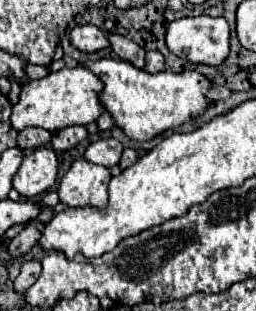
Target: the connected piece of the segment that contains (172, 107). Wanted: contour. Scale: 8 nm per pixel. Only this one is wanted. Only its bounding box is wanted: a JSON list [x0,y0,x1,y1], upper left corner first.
[84,58,212,142]

